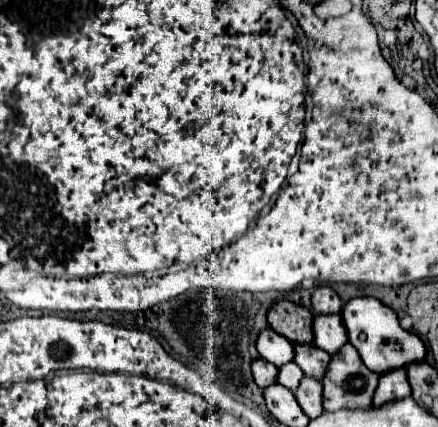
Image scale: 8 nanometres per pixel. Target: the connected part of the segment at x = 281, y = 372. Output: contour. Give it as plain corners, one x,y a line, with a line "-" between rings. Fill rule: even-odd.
290,361
290,363
282,365
282,367
278,367
278,383
284,385
284,387
288,387
290,391
300,385
302,375
304,375
302,369
298,369
298,365
296,365
294,361

